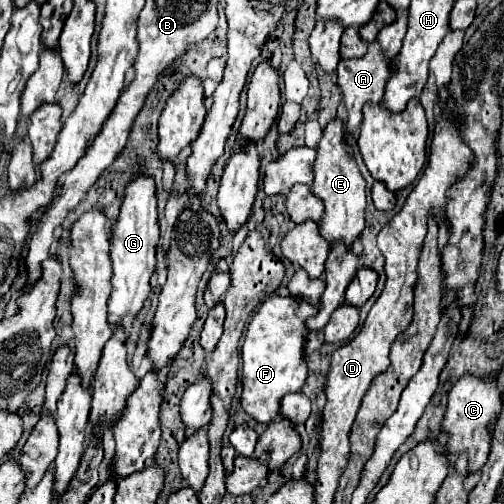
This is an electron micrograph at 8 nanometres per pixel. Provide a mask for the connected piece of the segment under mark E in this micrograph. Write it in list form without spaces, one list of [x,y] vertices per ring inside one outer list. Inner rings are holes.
[[[334,119],[326,125],[324,135],[318,143],[318,155],[314,161],[314,183],[312,193],[318,195],[324,201],[324,217],[320,223],[320,233],[326,241],[344,241],[346,245],[352,245],[352,241],[362,233],[364,229],[364,209],[366,209],[366,181],[362,173],[358,171],[356,159],[352,155],[350,145],[346,145],[344,135],[344,123],[340,119]]]

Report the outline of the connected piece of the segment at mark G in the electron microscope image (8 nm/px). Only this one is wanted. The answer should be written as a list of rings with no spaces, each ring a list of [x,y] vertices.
[[[136,177],[124,195],[120,207],[120,217],[110,239],[110,257],[112,257],[112,295],[108,299],[108,323],[112,327],[124,325],[124,319],[136,319],[142,311],[146,299],[152,293],[150,277],[156,269],[156,245],[158,245],[158,215],[156,215],[156,193],[154,179]]]

